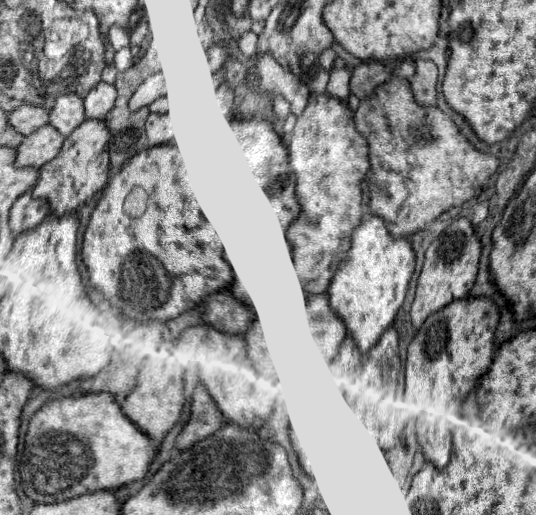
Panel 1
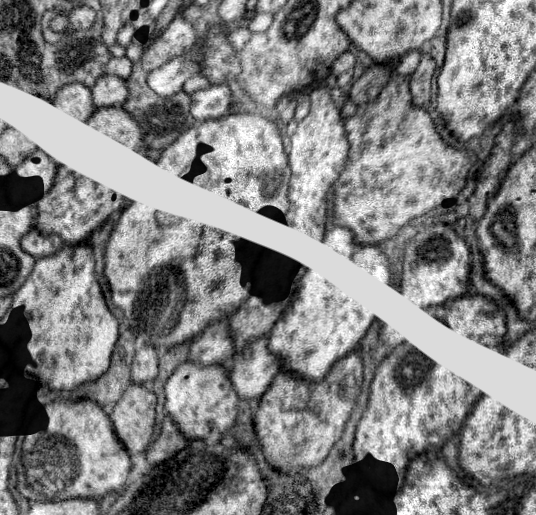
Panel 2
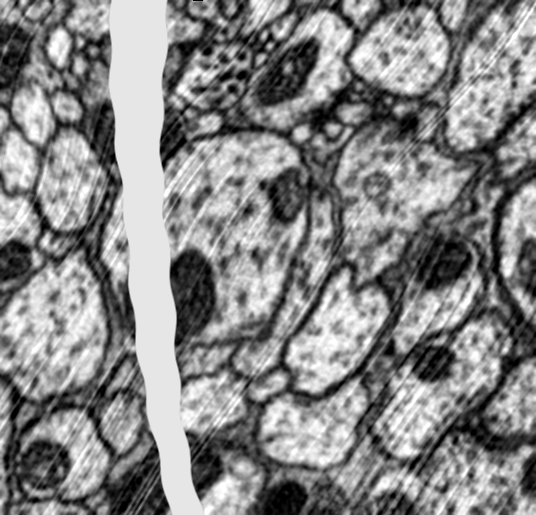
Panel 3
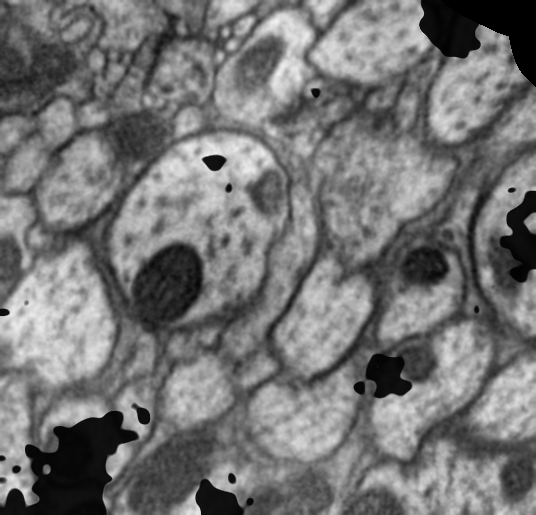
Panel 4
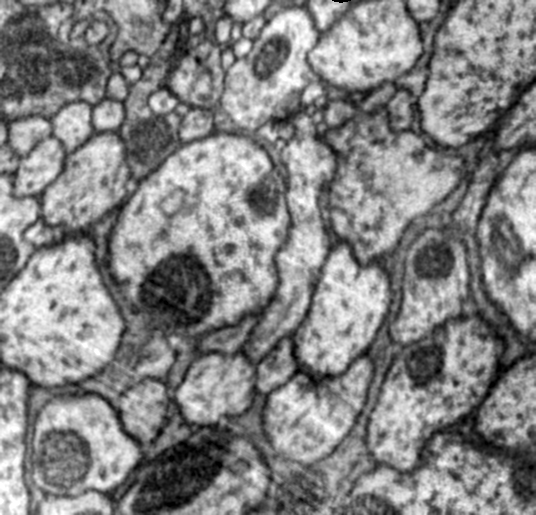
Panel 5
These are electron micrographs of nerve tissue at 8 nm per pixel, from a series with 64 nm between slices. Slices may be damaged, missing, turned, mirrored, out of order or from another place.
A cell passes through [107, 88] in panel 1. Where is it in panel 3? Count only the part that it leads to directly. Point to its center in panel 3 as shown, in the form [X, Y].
[69, 109]

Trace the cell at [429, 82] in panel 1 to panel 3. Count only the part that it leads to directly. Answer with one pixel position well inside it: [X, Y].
[425, 120]

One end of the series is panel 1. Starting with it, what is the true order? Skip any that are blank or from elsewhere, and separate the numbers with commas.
1, 2, 5, 4, 3

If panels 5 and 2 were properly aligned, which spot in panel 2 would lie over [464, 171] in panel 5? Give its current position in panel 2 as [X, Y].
[471, 170]

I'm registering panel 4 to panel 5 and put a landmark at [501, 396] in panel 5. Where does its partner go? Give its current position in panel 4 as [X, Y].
[498, 389]

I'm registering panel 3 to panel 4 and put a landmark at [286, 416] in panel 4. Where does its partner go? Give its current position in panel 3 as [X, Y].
[303, 421]

